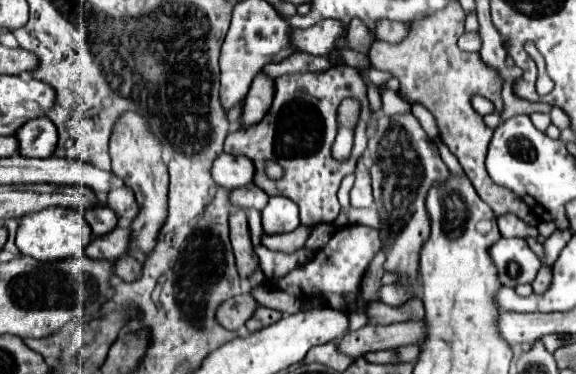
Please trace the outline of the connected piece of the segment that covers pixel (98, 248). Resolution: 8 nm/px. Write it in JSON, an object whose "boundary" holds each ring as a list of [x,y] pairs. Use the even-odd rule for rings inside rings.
{"boundary":[[[116,226],[114,232],[94,238],[88,248],[86,254],[90,258],[98,258],[98,260],[108,260],[114,262],[126,254],[130,254],[130,228],[120,228]]]}

